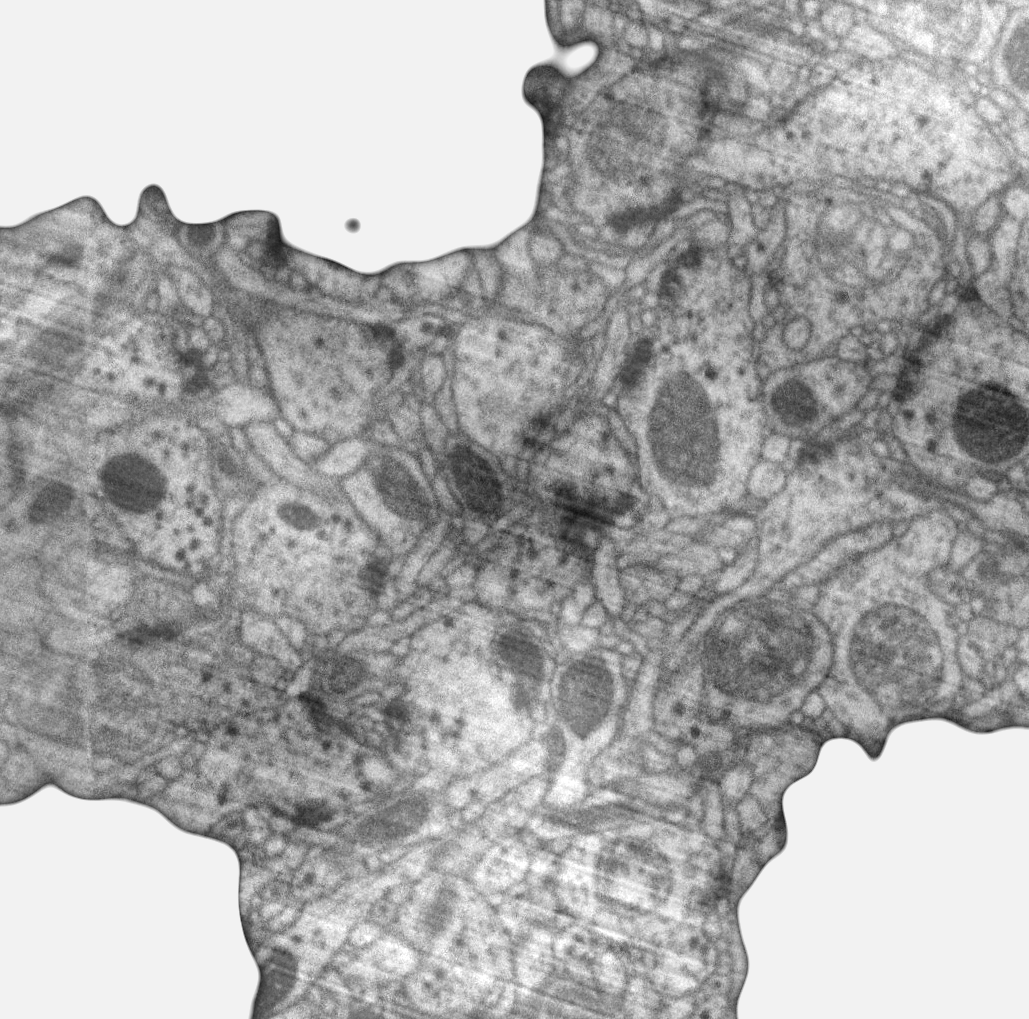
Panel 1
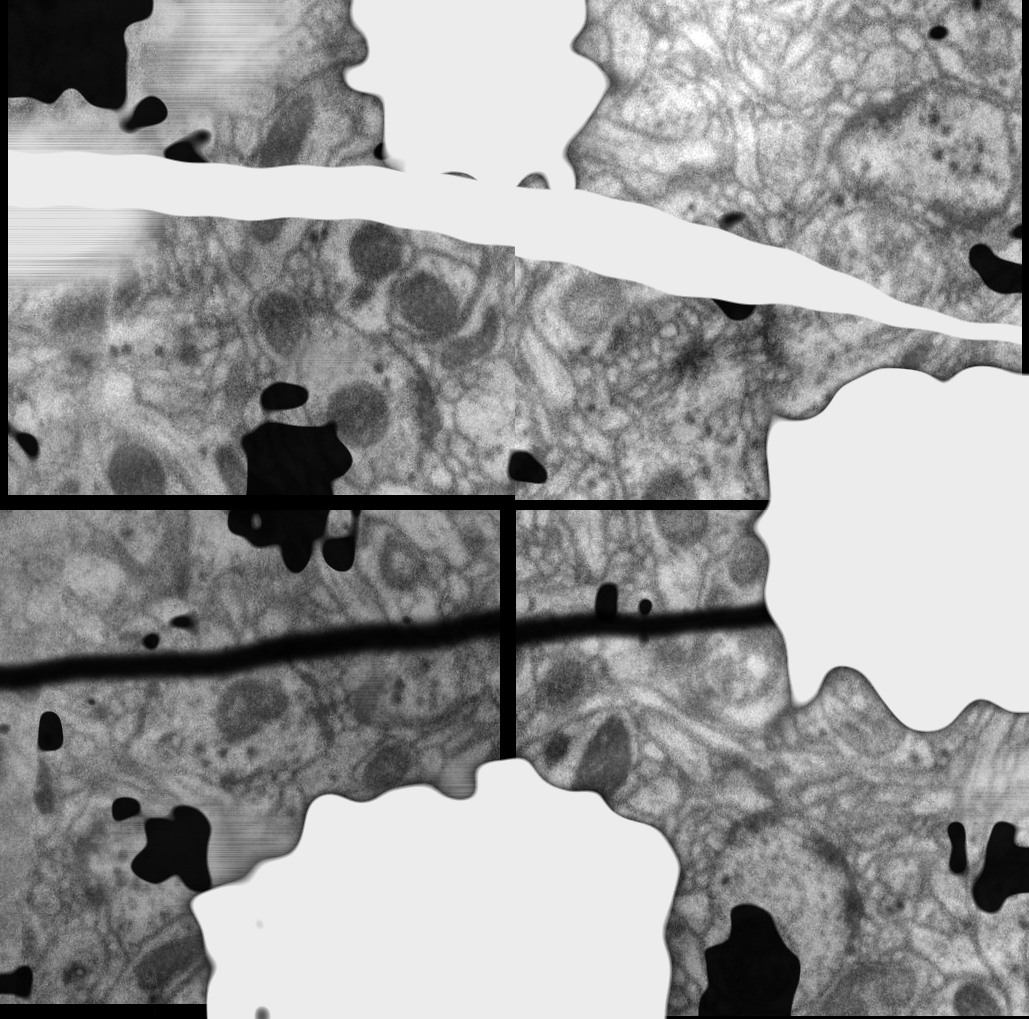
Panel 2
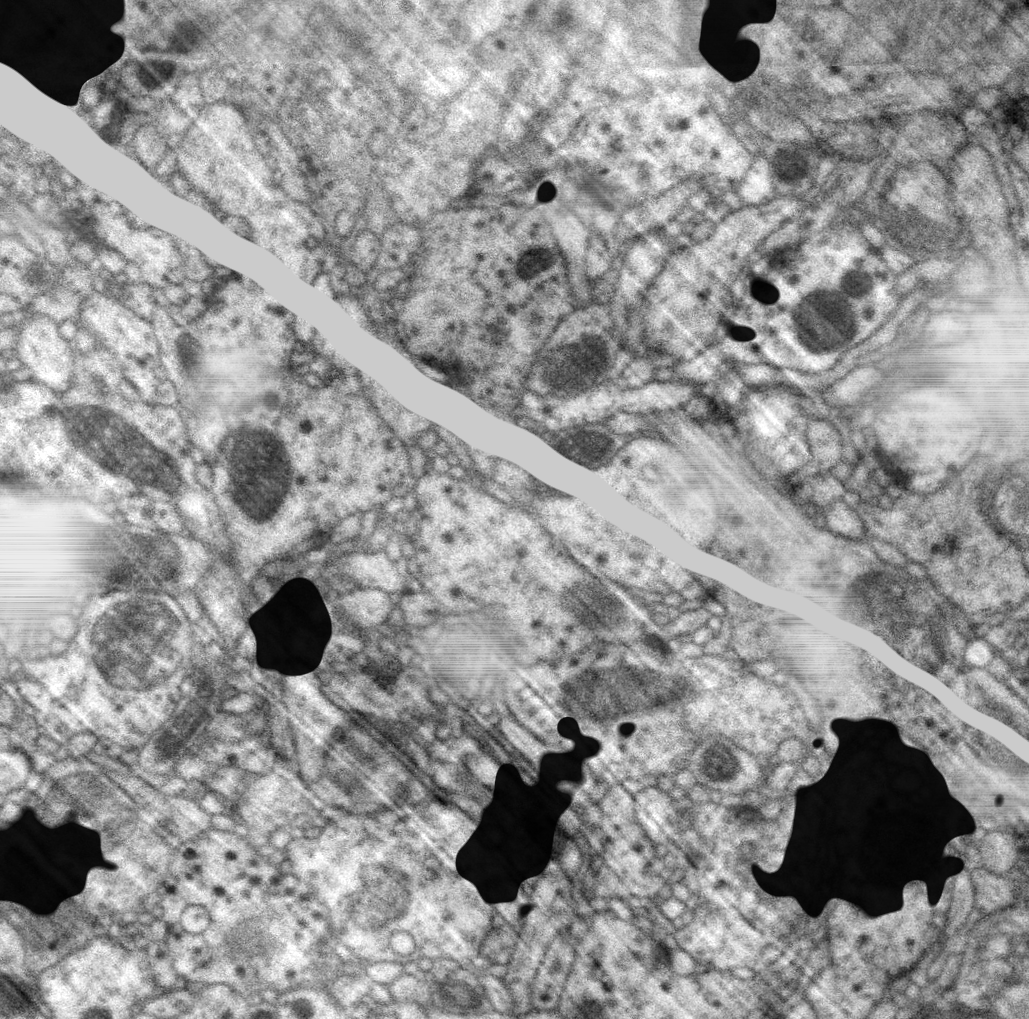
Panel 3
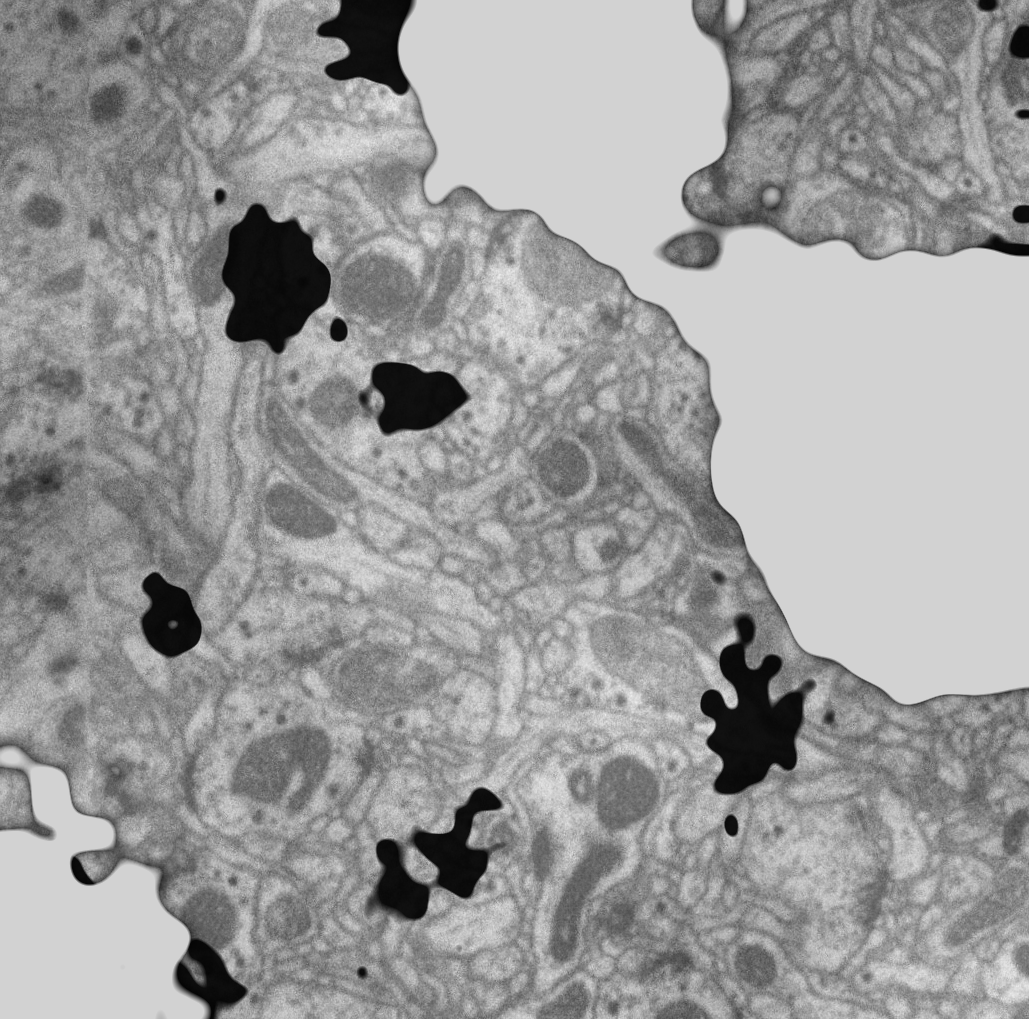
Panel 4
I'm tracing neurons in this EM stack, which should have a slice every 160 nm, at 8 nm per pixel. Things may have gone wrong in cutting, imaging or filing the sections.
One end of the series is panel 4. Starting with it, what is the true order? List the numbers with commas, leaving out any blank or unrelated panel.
4, 2, 1, 3

